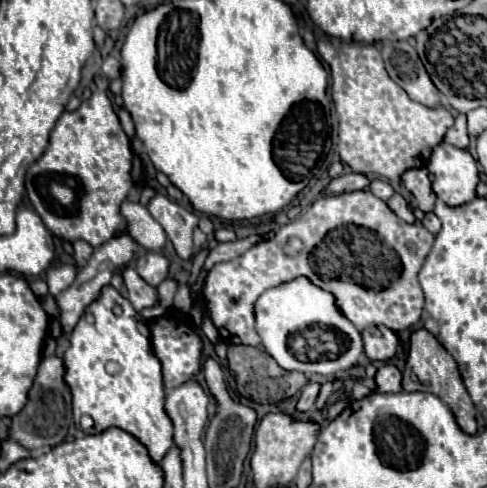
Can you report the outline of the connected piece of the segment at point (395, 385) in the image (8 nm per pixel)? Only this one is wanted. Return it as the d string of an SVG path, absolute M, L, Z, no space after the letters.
M385 364L377 370L377 376L375 376L375 382L377 382L377 390L379 392L401 392L401 372L393 366L393 364Z

